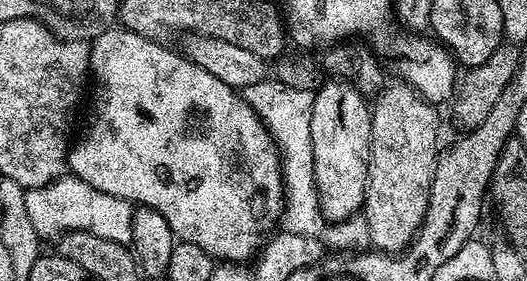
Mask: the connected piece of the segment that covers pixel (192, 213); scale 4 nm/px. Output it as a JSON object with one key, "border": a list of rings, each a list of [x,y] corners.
{"border":[[[113,25],[108,30],[91,40],[92,66],[90,68],[94,79],[104,86],[104,92],[100,95],[100,108],[96,111],[96,120],[88,131],[85,139],[77,138],[71,148],[68,157],[68,166],[71,174],[77,179],[86,181],[95,191],[110,193],[119,199],[127,199],[133,205],[140,207],[152,207],[170,225],[173,236],[181,243],[198,245],[206,249],[212,258],[223,261],[228,265],[244,265],[248,258],[255,256],[264,247],[266,237],[271,236],[277,230],[282,219],[285,200],[284,173],[282,170],[281,154],[277,150],[277,143],[271,133],[265,127],[263,120],[259,118],[254,108],[244,100],[237,88],[231,87],[225,81],[214,77],[213,73],[200,68],[185,57],[179,50],[171,51],[163,47],[163,42],[155,39],[147,39],[133,31],[125,31],[119,26]]]}

